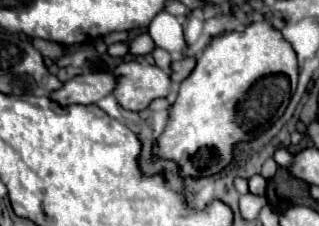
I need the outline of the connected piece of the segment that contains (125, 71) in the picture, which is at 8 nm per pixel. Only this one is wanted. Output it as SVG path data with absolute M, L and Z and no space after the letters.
M130 61L118 65L114 73L118 75L114 95L118 103L130 111L144 111L154 99L166 97L170 91L170 77L156 65Z

